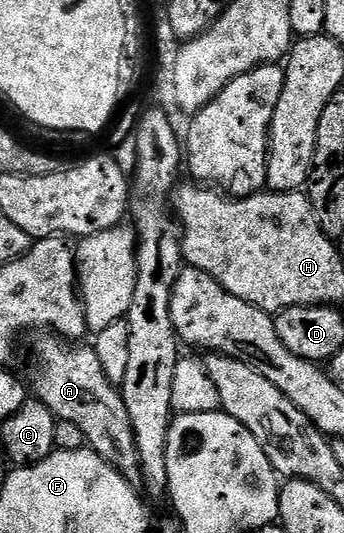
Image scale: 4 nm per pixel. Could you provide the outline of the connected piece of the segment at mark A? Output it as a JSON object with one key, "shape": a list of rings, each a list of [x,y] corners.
{"shape":[[[58,333],[40,335],[43,336],[36,341],[35,351],[43,364],[35,375],[34,398],[44,403],[56,420],[73,421],[73,425],[81,425],[81,433],[85,433],[90,450],[118,469],[132,485],[142,484],[137,437],[133,431],[133,421],[125,409],[123,392],[109,381],[94,346],[64,339]]]}

